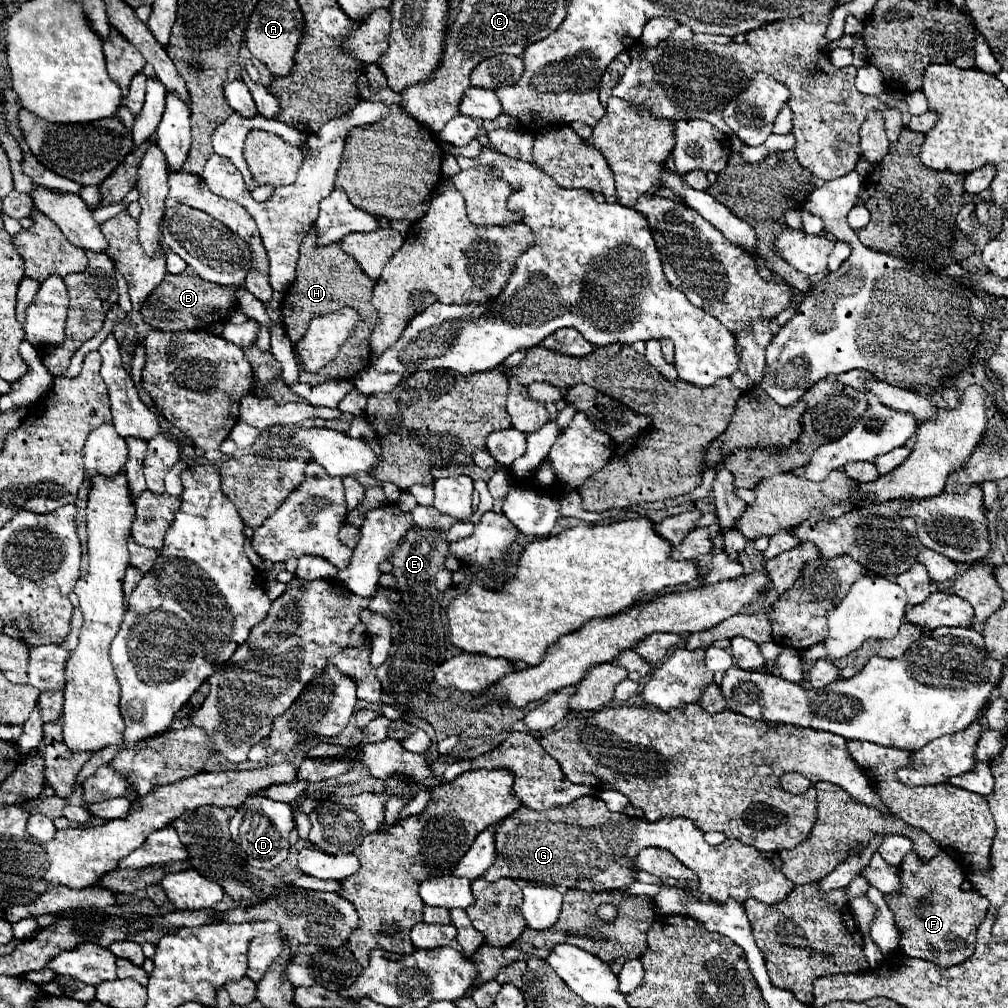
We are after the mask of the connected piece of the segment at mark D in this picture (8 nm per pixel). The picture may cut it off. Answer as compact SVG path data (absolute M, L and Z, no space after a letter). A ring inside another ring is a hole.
M262 794L248 796L242 806L238 806L234 818L230 820L230 834L236 846L240 848L244 860L254 866L254 868L264 868L272 870L276 868L282 860L286 860L284 854L288 854L288 834L294 828L292 820L292 808L286 802L276 802L270 800Z

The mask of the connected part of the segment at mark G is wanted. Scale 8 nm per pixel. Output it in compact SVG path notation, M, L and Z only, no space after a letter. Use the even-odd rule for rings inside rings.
M582 796L546 812L520 806L496 824L494 842L496 862L484 874L488 882L498 878L522 878L586 892L616 890L616 886L624 890L636 882L636 854L646 846L658 846L688 866L698 876L698 890L708 894L714 902L734 898L744 904L748 898L756 898L764 904L776 904L794 888L794 882L782 874L782 860L776 852L760 852L728 838L720 846L710 846L702 830L688 818L664 816L656 822L648 822L646 818L636 820L620 812L610 812L598 796ZM616 862L618 874L614 872ZM616 878L618 884L608 882Z

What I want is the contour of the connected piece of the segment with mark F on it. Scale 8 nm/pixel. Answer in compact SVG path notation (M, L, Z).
M914 852L906 854L900 868L898 894L886 894L888 908L894 912L900 932L900 950L910 958L930 960L936 966L948 968L960 964L974 954L974 930L982 924L988 900L976 890L966 888L964 870L946 854L922 862Z

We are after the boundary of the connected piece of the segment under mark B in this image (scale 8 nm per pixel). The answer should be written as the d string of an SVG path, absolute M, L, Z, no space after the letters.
M192 272L182 274L167 273L161 284L154 290L152 296L148 296L140 308L140 314L144 322L148 322L152 328L164 330L164 332L176 332L176 330L204 330L210 332L218 324L226 324L230 310L236 304L234 286L218 286L214 282L206 282L200 276Z

